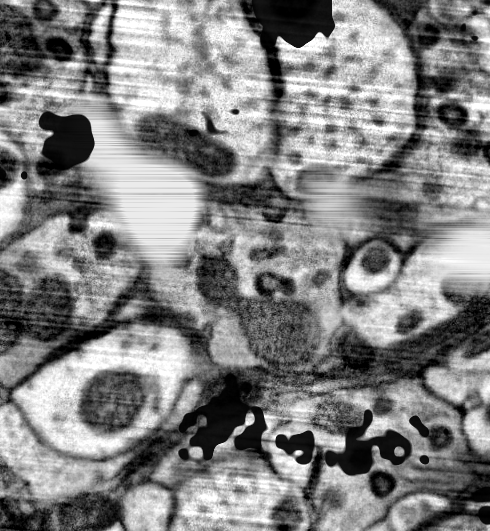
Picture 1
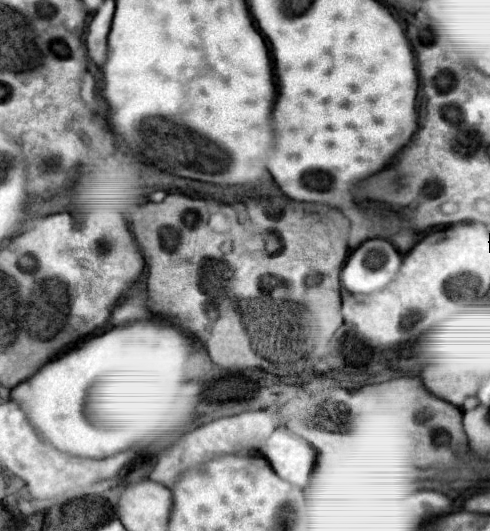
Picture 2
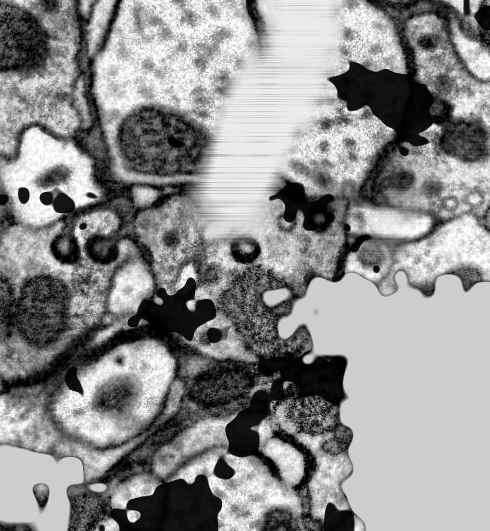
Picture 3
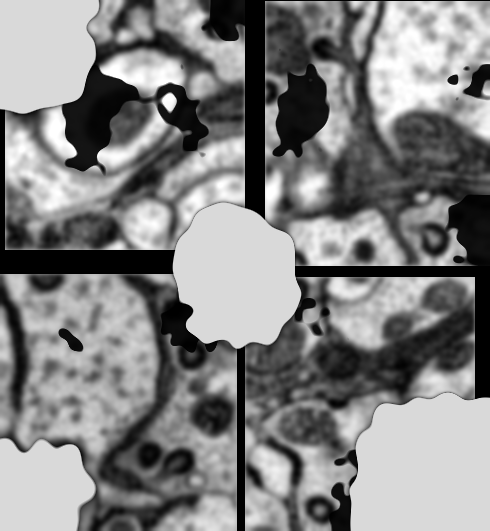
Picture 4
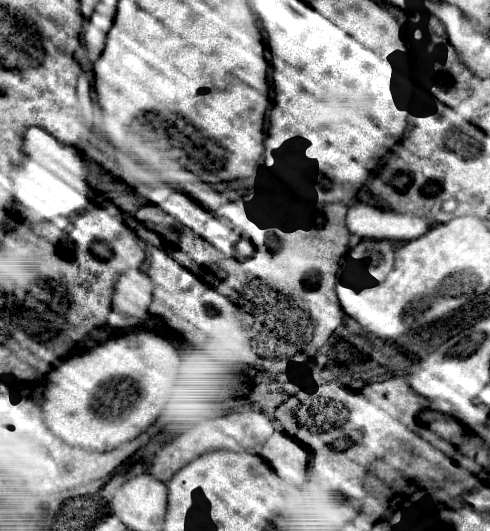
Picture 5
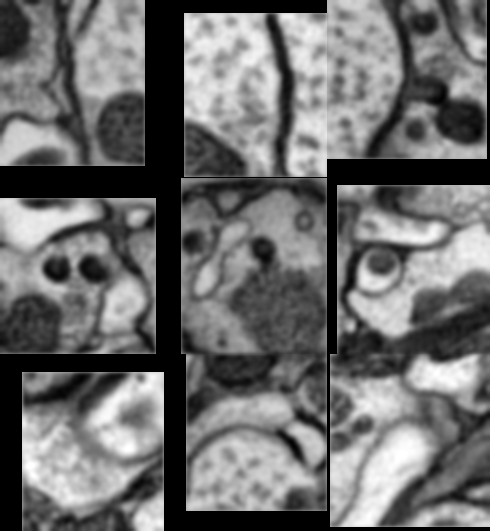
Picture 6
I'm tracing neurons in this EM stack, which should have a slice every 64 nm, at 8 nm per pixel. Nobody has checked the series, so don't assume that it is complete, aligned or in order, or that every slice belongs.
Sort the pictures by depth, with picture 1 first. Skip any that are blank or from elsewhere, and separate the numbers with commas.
1, 2, 4, 5, 3, 6

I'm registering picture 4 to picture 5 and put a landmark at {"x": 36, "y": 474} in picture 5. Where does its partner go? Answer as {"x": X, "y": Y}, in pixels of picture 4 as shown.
{"x": 40, "y": 193}

